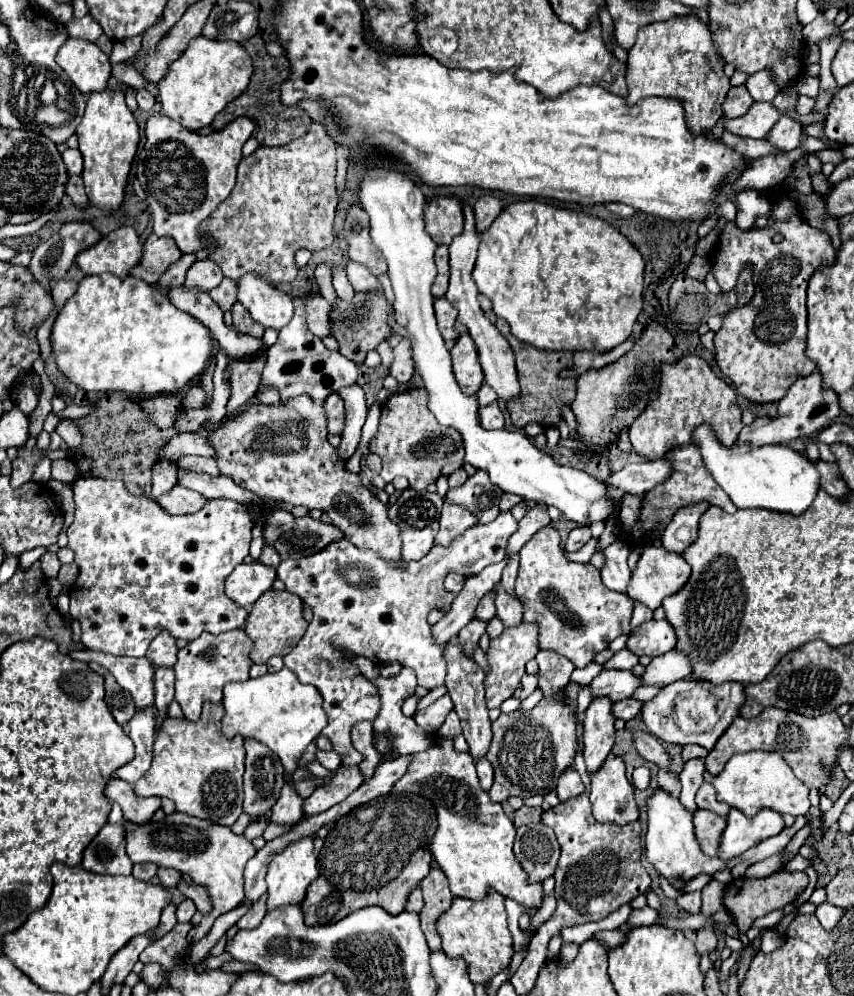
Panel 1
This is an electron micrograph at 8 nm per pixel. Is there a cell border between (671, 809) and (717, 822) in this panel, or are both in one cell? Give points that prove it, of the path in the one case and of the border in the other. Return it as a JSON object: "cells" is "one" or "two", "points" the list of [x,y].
{"cells":"two","points":[[693,813],[695,836],[699,841],[701,850],[710,857],[718,857]]}

